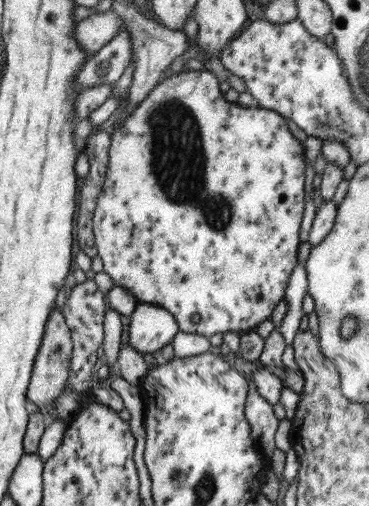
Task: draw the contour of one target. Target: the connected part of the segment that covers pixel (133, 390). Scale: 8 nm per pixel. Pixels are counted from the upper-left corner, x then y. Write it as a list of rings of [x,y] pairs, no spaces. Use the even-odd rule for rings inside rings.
[[[115,363],[111,364],[113,376],[111,377],[114,391],[120,396],[124,409],[123,414],[133,431],[140,431],[144,417],[144,404],[138,387],[128,386],[122,380]]]

